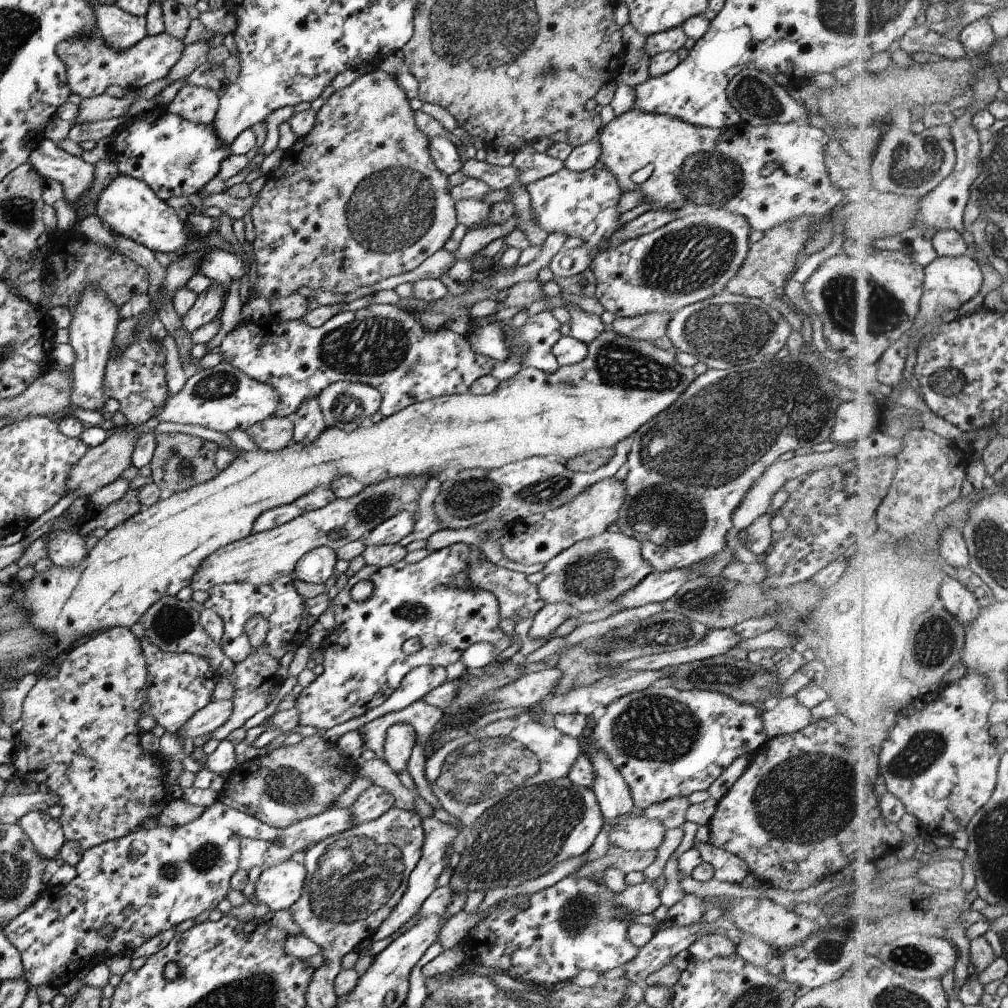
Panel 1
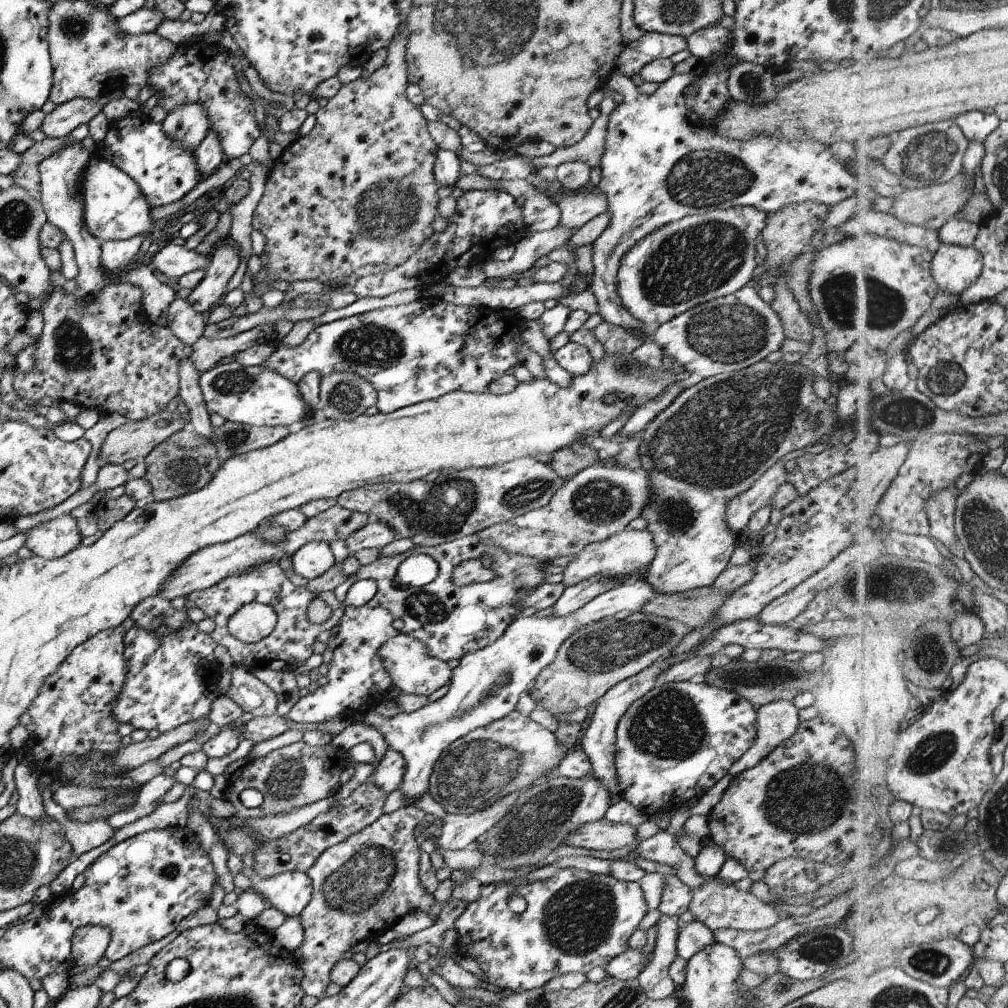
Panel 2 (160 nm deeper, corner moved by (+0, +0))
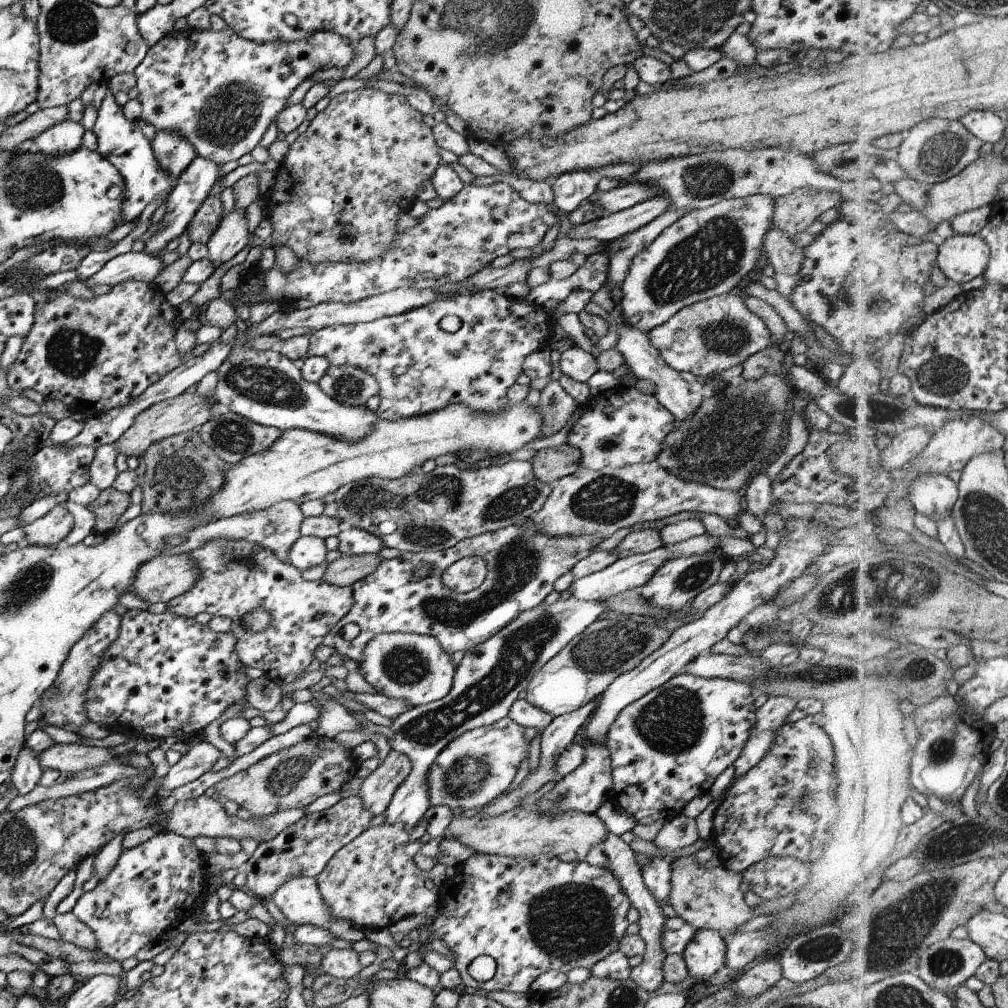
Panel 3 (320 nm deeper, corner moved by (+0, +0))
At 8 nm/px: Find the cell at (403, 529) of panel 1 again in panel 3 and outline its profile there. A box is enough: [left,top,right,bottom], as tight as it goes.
[336,527,383,557]

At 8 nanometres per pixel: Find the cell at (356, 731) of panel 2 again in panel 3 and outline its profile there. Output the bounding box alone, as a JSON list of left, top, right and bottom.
[309,698,361,739]

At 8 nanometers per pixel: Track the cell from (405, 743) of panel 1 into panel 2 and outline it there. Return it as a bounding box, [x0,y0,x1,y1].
[368,749,405,796]

